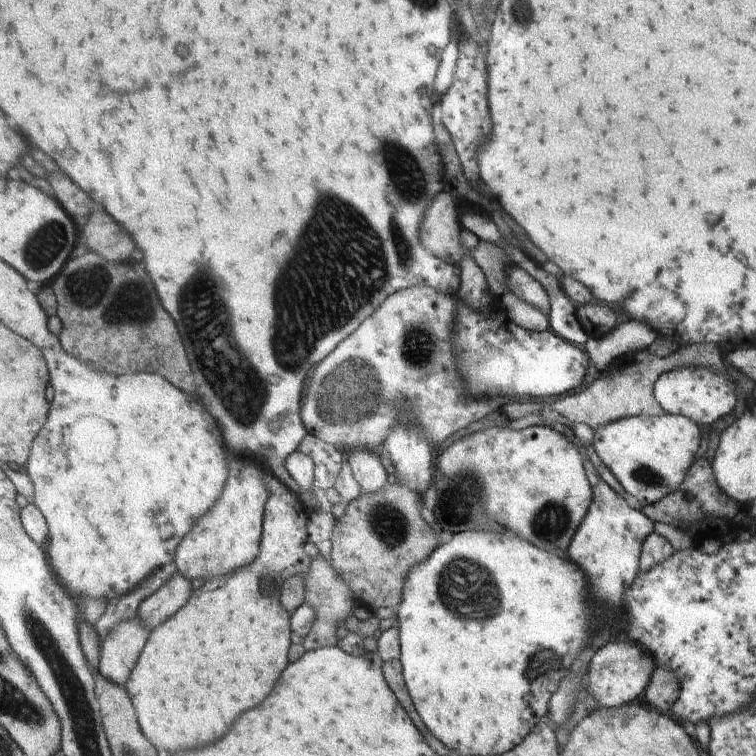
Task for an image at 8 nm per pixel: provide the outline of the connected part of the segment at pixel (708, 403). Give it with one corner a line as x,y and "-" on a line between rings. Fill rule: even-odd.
707,367
673,369
659,375
652,386
654,399
660,403
665,413
678,414
690,418
694,423
711,424
721,416
729,414
735,406
733,383
728,374
717,375

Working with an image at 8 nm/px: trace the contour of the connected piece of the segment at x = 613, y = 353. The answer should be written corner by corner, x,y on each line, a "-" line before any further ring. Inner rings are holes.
630,319
602,337
590,337
583,345
589,355
588,376
583,387
589,386
601,374
609,372
611,365
627,353
644,351
657,338
657,334
643,321

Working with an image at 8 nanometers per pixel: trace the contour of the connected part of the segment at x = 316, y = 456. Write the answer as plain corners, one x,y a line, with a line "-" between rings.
313,435
305,437
298,450
313,459
315,472
317,472
314,494
319,496
323,512
331,516
332,504
328,499
328,491
335,488
339,473
343,468
345,458
343,458
342,450

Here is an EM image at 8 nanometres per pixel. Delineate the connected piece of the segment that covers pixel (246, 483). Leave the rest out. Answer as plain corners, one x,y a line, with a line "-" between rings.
231,453
228,462
228,486
217,504
181,541
174,562
179,572
190,581
193,578
213,580
215,576
227,577
229,572
249,566
260,556
266,504
270,497
264,481
266,467
256,457

